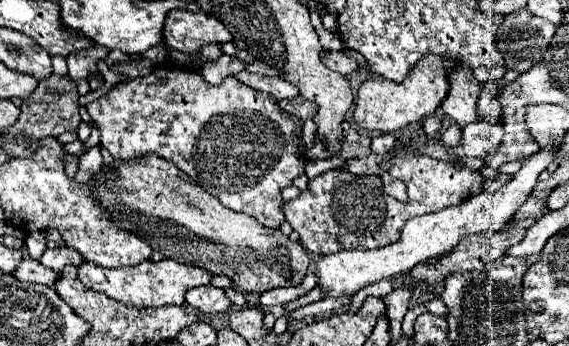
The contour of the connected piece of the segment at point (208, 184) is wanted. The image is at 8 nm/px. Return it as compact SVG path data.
M162 65L148 77L114 85L106 95L88 103L86 111L92 117L94 127L100 131L100 143L114 159L130 161L142 153L156 153L174 163L204 191L220 199L224 207L242 211L272 229L284 223L280 191L292 185L294 177L304 173L304 159L300 155L298 139L302 121L284 113L274 97L254 91L234 77L226 77L222 85L214 87L208 85L196 69Z

